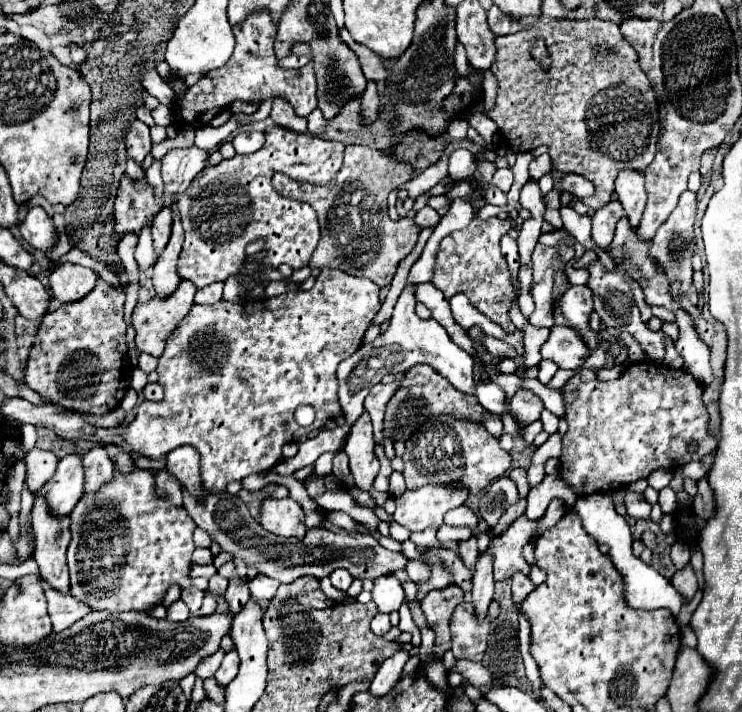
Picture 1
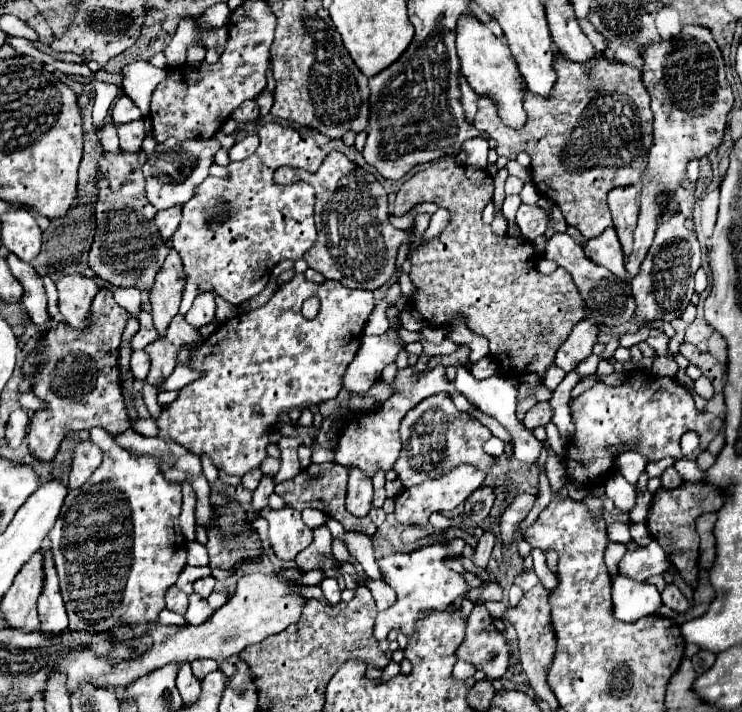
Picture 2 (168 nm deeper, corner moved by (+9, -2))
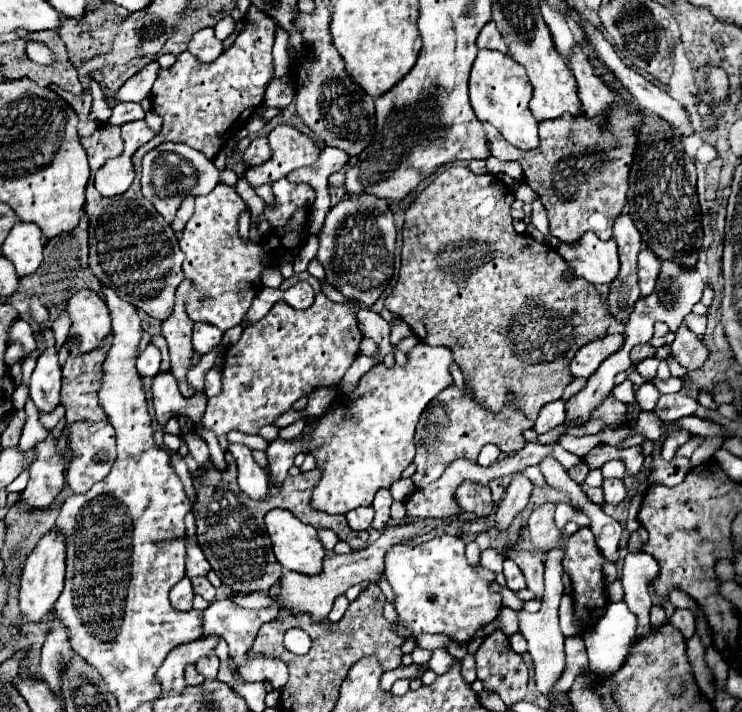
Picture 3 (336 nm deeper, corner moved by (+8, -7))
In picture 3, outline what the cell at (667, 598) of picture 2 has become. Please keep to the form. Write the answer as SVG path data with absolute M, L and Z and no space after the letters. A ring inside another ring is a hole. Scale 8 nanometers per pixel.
M675 610L675 614L671 616L671 624L679 628L685 640L689 640L695 634L695 618L693 618L693 612L689 610Z

